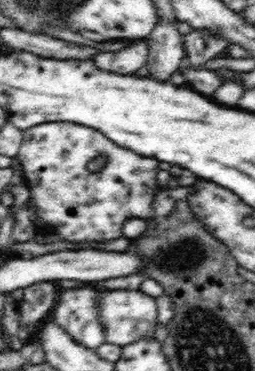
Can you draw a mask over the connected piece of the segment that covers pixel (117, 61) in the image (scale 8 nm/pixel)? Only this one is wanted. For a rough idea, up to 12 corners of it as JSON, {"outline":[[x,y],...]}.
{"outline":[[146,39],[93,59],[98,69],[134,74],[147,62]]}

